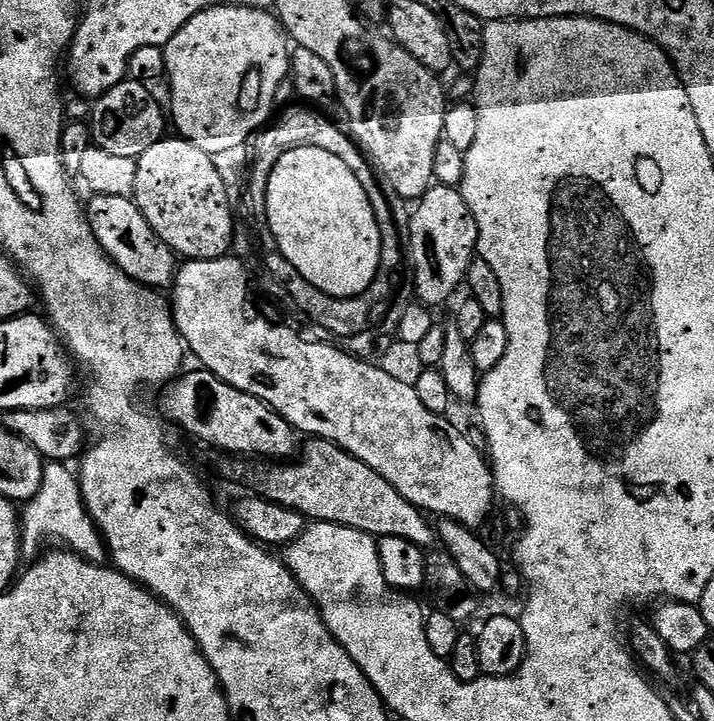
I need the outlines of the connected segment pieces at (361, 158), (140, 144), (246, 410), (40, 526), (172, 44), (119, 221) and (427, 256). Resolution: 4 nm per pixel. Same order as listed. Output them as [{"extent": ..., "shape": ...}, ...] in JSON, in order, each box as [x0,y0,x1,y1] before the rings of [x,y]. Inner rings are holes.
[{"extent":[246,107,376,202],"shape":[[[294,107],[281,111],[281,116],[278,117],[279,115],[277,115],[275,117],[275,120],[277,119],[276,124],[275,120],[269,123],[255,137],[254,145],[256,144],[256,149],[252,152],[252,177],[248,180],[246,200],[263,200],[266,202],[266,192],[260,192],[260,184],[264,184],[264,176],[270,176],[278,162],[278,158],[282,158],[284,152],[298,150],[306,146],[330,150],[330,154],[335,154],[338,158],[342,158],[342,162],[346,162],[346,166],[350,166],[350,170],[354,170],[354,178],[364,176],[364,180],[368,180],[368,184],[372,184],[372,179],[376,176],[368,176],[368,172],[373,168],[373,165],[368,157],[364,155],[360,145],[352,139],[351,135],[341,125],[340,129],[334,121],[327,120],[324,116],[319,116],[316,113],[319,111],[313,110],[311,107]]]},{"extent":[90,78,166,159],"shape":[[[126,78],[93,103],[96,105],[92,108],[90,136],[97,148],[119,157],[137,159],[142,154],[146,154],[150,146],[165,139],[166,112],[165,109],[164,112],[160,109],[159,102],[152,97],[152,90],[147,84]]]},{"extent":[160,370,298,462],"shape":[[[207,370],[185,371],[163,389],[160,408],[165,421],[177,424],[196,440],[221,448],[233,457],[257,456],[260,462],[284,462],[298,452],[298,433],[282,414],[258,398],[222,382],[213,372]],[[233,452],[233,453],[232,453]],[[293,455],[293,456],[292,456]]]},{"extent":[22,462,109,564],"shape":[[[48,462],[44,466],[44,477],[42,486],[37,496],[25,503],[22,508],[22,552],[25,557],[35,557],[45,546],[53,540],[53,545],[63,546],[71,550],[83,560],[88,560],[91,564],[104,564],[109,559],[107,547],[103,536],[96,528],[96,523],[92,520],[92,515],[88,513],[88,507],[84,504],[84,499],[80,493],[80,482],[75,471],[72,472],[67,463]]]},{"extent":[163,8,290,154],"shape":[[[207,8],[194,14],[163,49],[166,81],[172,91],[171,123],[176,123],[183,139],[209,154],[232,152],[248,139],[249,143],[269,123],[279,83],[290,76],[289,37],[279,19],[263,8]]]},{"extent":[86,195,178,290],"shape":[[[93,195],[90,200],[92,201],[87,201],[86,204],[88,224],[92,227],[94,238],[100,243],[100,249],[111,258],[112,263],[117,264],[127,276],[144,285],[145,288],[153,290],[171,289],[172,285],[176,283],[178,257],[172,249],[166,246],[166,242],[162,242],[156,237],[150,222],[146,222],[146,218],[142,214],[140,207],[137,206],[135,199],[133,197]]]},{"extent":[406,184,478,306],"shape":[[[436,184],[429,188],[427,194],[421,196],[415,205],[416,213],[412,216],[406,232],[412,235],[412,252],[410,248],[410,264],[416,267],[416,292],[419,303],[427,306],[444,304],[465,283],[468,267],[472,265],[478,249],[478,230],[474,218],[464,201],[464,195],[459,188],[448,188],[445,184]]]}]

